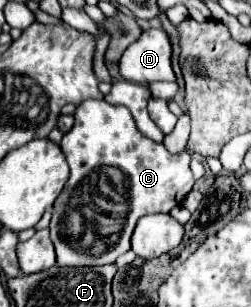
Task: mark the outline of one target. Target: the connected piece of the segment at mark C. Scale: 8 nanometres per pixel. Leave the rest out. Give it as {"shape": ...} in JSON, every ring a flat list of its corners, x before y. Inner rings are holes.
{"shape":[[85,100,83,104,79,104,75,112,75,126,63,136,59,146,71,168,69,180,53,204,53,218,49,224,59,266,113,264,117,256,129,250,131,232,141,216,155,212,171,212,171,208,181,204,181,200,191,192,195,184,193,174,189,170,189,150,179,154,167,152,163,144,149,140,145,134,137,130,135,120,131,112,127,112,127,108,107,104,105,100],[81,186,109,186,101,188,101,192,93,196,93,204,103,214,125,214,121,234,115,242,105,242,105,248,83,250,81,242,77,242,81,234,71,236,69,232,65,232,65,216,71,208,69,200,77,200,77,190]]}

